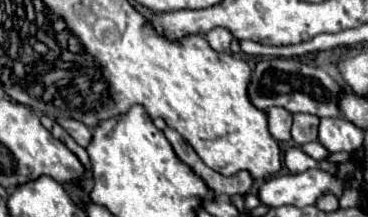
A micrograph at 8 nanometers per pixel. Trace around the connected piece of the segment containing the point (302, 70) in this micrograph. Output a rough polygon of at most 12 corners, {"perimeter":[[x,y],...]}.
{"perimeter":[[297,59],[255,65],[249,99],[339,117],[343,83]]}

